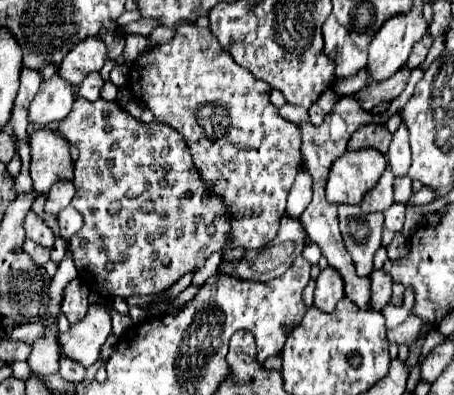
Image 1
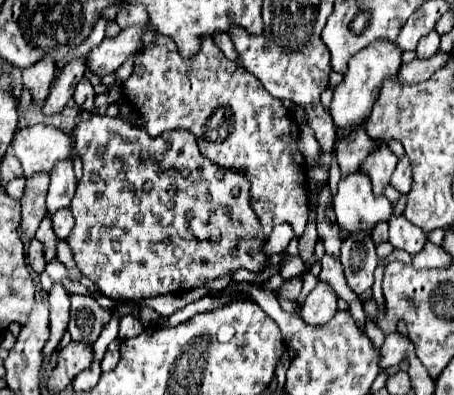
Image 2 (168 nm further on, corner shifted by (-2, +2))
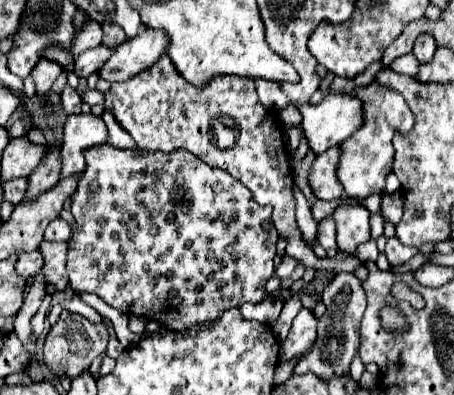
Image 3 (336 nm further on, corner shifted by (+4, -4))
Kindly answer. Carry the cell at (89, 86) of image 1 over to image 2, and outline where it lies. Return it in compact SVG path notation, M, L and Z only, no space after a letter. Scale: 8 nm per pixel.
M83 78L83 80L77 84L75 94L73 94L73 100L75 100L83 110L87 110L87 112L93 112L93 110L95 110L95 104L93 104L93 102L95 102L95 90L93 90L89 78Z

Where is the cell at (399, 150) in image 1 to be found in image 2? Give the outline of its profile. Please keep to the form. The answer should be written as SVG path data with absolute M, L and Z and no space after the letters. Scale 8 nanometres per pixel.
M403 154L399 158L399 164L397 164L393 178L391 178L391 186L395 186L403 194L409 192L409 188L411 188L411 162L409 162L407 154Z

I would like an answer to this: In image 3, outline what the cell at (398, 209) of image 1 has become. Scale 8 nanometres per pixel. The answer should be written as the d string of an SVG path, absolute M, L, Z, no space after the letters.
M389 238L389 240L387 240L385 256L387 256L387 260L389 260L391 266L401 266L401 264L405 264L407 260L411 260L415 254L417 254L417 248L403 246L397 238Z

